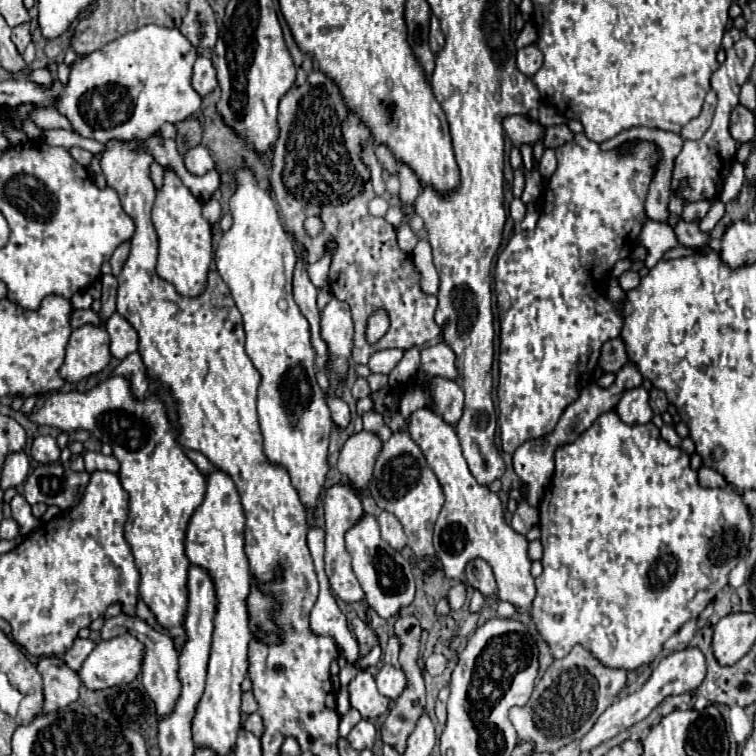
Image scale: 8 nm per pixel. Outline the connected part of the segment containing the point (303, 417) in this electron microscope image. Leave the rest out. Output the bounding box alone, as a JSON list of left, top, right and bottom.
[215,168,333,516]

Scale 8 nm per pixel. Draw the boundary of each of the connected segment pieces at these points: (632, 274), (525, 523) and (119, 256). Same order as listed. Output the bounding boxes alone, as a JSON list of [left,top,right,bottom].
[[619,270,641,292],[511,500,539,536],[111,242,131,276]]

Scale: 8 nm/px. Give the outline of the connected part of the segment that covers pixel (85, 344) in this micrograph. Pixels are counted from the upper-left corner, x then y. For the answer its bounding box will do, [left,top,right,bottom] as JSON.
[61,326,111,382]

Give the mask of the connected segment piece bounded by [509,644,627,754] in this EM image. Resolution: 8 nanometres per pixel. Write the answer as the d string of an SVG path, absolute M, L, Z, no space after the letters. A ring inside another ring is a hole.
M575 646L565 658L555 660L535 686L531 700L523 708L513 708L509 720L517 730L519 740L533 740L537 752L555 754L569 742L583 738L605 708L617 698L625 686L627 672L621 668L603 666L589 650Z

